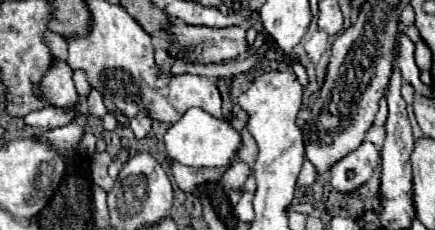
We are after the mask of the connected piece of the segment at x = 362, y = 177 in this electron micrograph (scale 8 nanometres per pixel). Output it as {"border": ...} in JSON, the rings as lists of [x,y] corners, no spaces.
{"border":[[[363,142],[357,150],[349,152],[345,158],[329,168],[331,186],[339,192],[349,192],[365,184],[379,160],[379,152],[371,142]]]}

